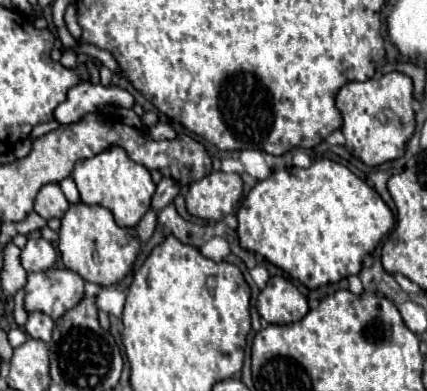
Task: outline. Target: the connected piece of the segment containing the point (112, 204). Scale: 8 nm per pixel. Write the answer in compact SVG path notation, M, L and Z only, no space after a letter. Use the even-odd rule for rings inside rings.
M112 147L86 161L78 161L72 179L80 191L80 199L86 205L102 205L112 211L118 227L136 227L142 215L150 209L150 199L156 191L150 171L144 165L134 163L122 147Z

